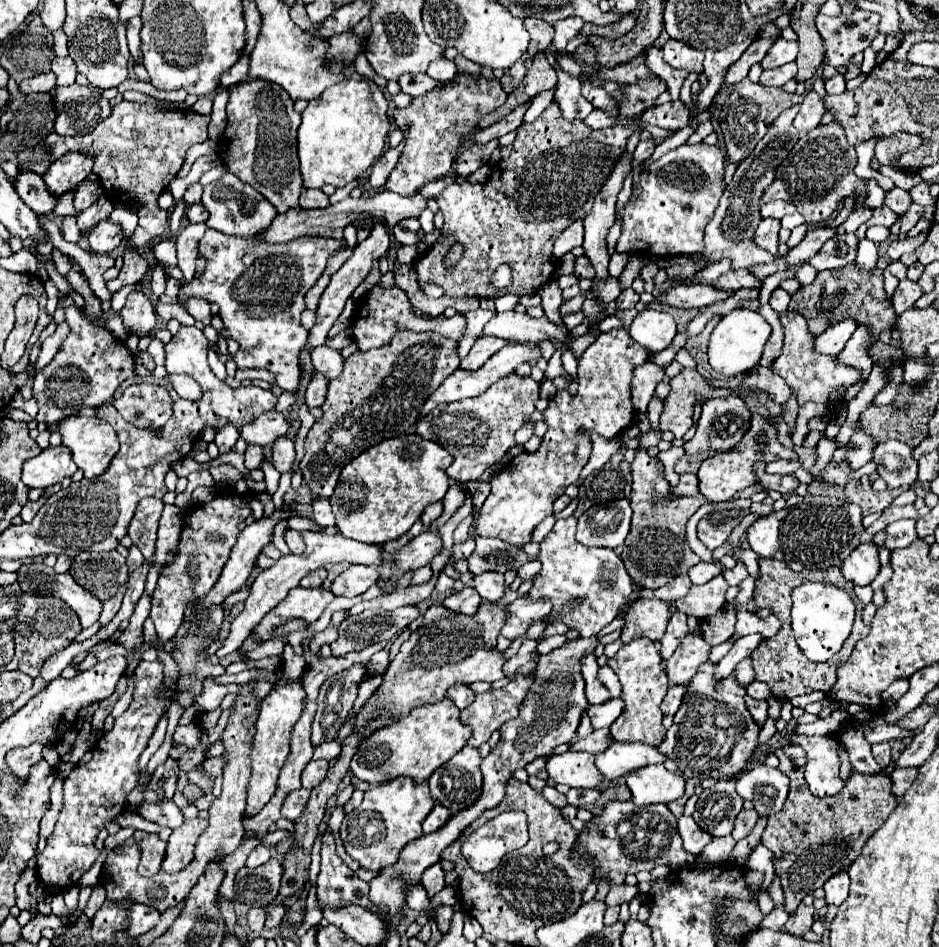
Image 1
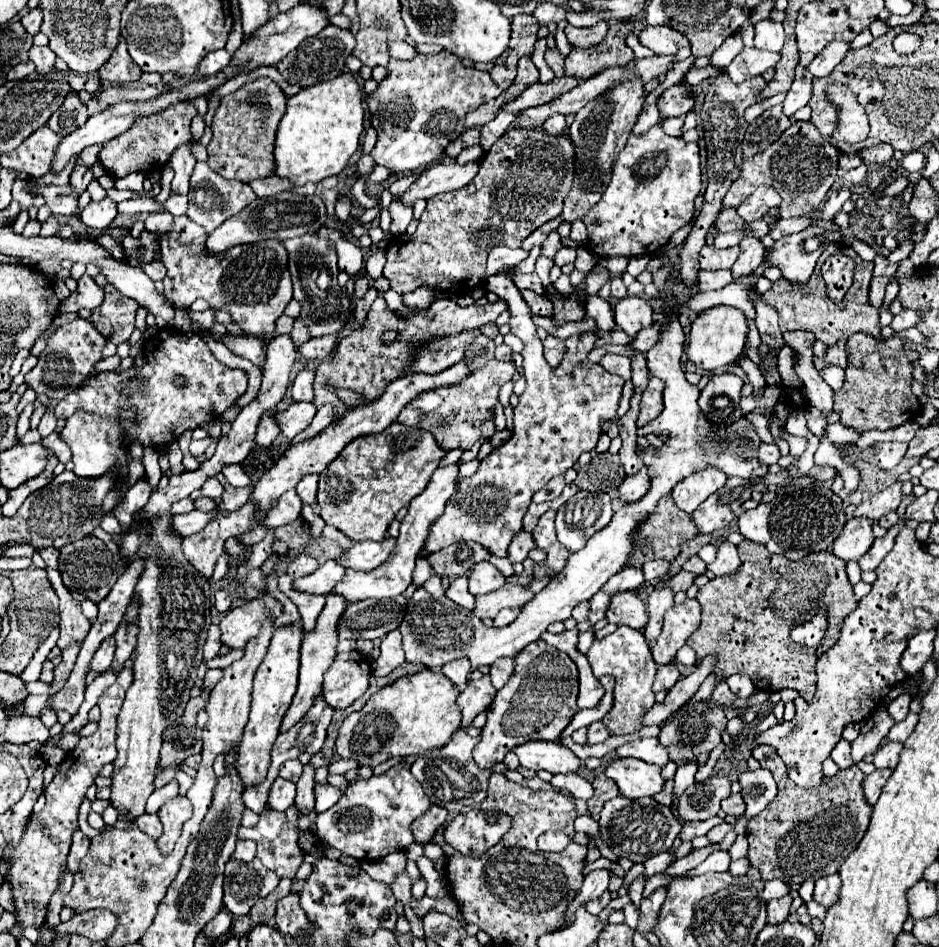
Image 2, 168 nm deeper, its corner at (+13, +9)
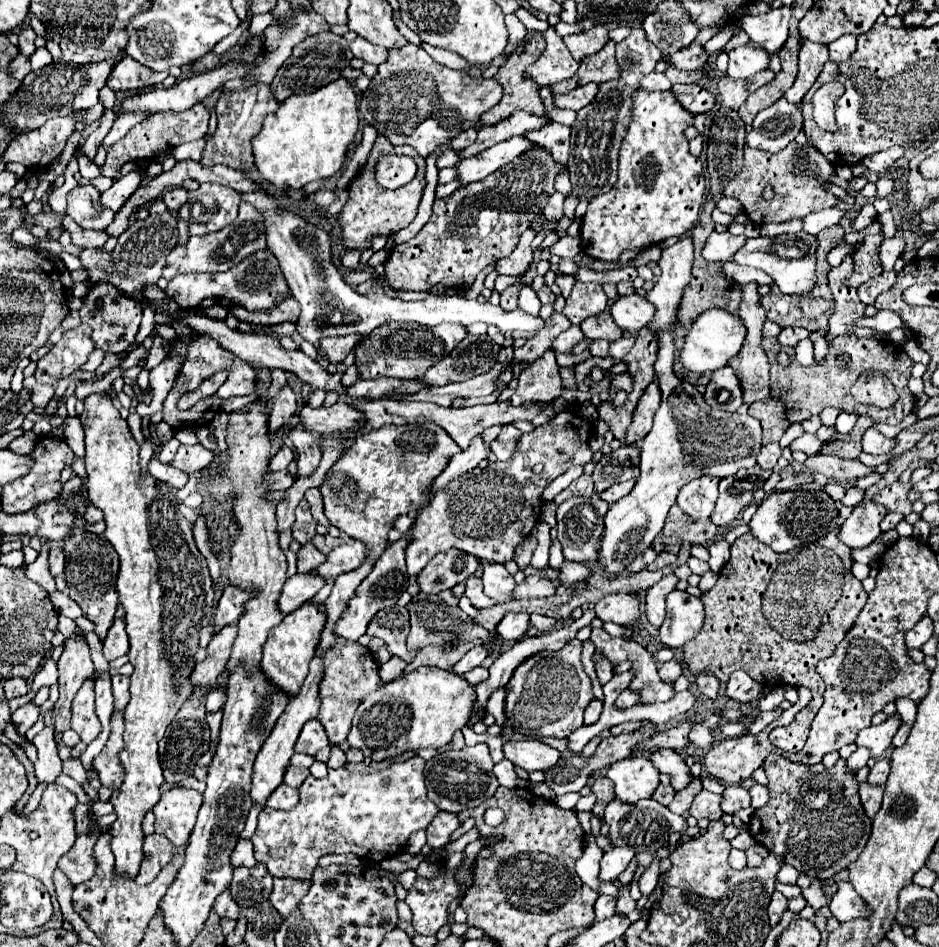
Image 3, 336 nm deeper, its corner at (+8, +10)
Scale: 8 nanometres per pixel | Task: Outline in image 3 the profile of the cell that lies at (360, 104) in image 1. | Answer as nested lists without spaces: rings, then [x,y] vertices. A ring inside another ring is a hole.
[[[339,78],[313,94],[289,96],[277,112],[267,116],[263,130],[253,140],[255,166],[275,192],[283,192],[289,186],[303,188],[313,180],[329,178],[341,170],[357,130],[359,110],[355,86]]]

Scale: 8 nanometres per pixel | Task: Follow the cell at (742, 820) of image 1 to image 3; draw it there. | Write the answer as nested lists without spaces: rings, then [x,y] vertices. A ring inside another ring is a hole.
[[[727,786],[723,792],[723,802],[721,808],[727,814],[735,814],[741,808],[749,808],[751,806],[751,796],[745,788],[741,786]]]

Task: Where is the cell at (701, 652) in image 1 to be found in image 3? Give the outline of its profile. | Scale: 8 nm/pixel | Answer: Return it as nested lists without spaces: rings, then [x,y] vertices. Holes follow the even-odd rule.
[[[671,592],[667,596],[667,618],[659,628],[659,638],[665,648],[679,650],[695,638],[705,620],[705,606],[699,598],[687,592]]]

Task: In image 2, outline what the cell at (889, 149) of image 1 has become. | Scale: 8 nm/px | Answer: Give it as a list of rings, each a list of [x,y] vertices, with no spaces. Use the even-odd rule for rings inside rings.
[[[880,143],[876,147],[870,147],[870,149],[862,149],[860,151],[860,159],[866,161],[866,163],[878,163],[878,165],[884,165],[892,159],[892,153],[894,149],[888,145],[888,143]]]

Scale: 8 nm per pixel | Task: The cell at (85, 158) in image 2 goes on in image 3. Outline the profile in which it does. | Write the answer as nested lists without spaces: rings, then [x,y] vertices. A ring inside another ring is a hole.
[[[123,116],[123,118],[119,118],[119,120],[115,120],[115,124],[113,124],[113,128],[111,128],[111,132],[105,136],[105,140],[103,140],[103,148],[109,148],[109,146],[113,146],[117,140],[121,140],[127,132],[129,132],[129,128],[133,128],[137,122],[141,122],[145,116]]]

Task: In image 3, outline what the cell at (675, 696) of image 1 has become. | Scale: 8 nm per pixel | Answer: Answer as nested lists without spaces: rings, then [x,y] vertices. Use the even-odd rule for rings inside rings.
[[[669,660],[669,662],[661,664],[661,668],[659,668],[659,676],[665,684],[673,684],[681,676],[681,672],[683,670],[681,670],[681,664],[677,660]]]

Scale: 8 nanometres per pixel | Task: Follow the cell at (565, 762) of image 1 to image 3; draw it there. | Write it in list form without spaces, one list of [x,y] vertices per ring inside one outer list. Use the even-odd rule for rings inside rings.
[[[511,740],[503,744],[503,754],[507,760],[511,760],[515,766],[521,766],[523,770],[547,770],[553,768],[561,752],[547,746],[541,740]]]

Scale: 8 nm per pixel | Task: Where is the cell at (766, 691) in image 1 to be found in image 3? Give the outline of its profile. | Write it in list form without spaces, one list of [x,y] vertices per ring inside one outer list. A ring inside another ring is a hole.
[[[737,670],[731,674],[729,682],[727,682],[727,696],[737,700],[737,702],[755,702],[761,698],[763,686],[759,682],[755,682],[749,674],[745,674],[743,670]]]

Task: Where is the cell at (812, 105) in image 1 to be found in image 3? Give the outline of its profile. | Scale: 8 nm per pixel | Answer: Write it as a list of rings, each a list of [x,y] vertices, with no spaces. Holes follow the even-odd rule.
[[[805,40],[801,44],[801,50],[799,50],[799,74],[797,74],[797,80],[791,86],[791,90],[785,92],[785,98],[791,104],[795,104],[795,106],[803,104],[805,94],[815,84],[815,80],[817,80],[823,64],[827,60],[829,60],[827,46],[815,44],[815,42],[809,42],[809,40]]]

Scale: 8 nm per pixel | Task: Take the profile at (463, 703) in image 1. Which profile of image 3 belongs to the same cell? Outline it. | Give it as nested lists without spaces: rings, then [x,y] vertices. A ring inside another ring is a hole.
[[[473,646],[473,648],[453,666],[453,672],[455,672],[455,674],[465,674],[465,672],[473,670],[475,666],[479,666],[479,664],[485,660],[485,656],[489,656],[489,654],[483,652],[483,648]]]

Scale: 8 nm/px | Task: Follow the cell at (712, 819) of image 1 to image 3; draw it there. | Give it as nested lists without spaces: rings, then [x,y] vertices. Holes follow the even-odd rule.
[[[701,790],[701,792],[695,796],[695,800],[693,800],[691,808],[689,808],[689,814],[691,814],[693,818],[697,818],[697,820],[699,820],[699,818],[719,820],[719,818],[723,816],[721,800],[723,800],[723,796],[713,794],[713,792],[709,792],[709,790]]]

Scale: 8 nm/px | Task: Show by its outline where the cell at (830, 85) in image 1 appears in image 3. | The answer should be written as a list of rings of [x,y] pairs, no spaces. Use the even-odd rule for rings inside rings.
[[[851,34],[841,36],[835,42],[831,42],[829,44],[829,60],[835,62],[835,64],[845,62],[855,52],[855,42],[857,42],[857,38],[851,36]]]

